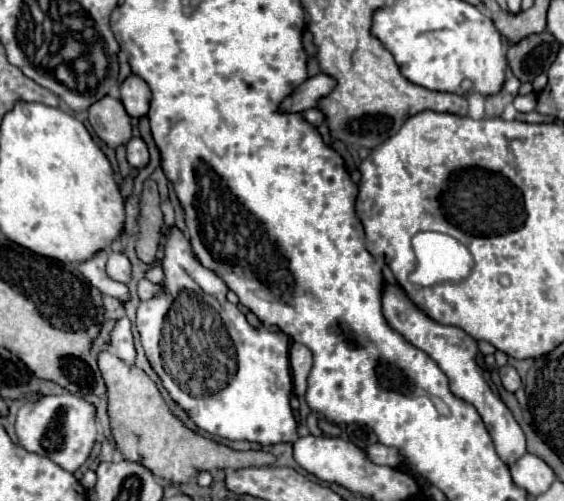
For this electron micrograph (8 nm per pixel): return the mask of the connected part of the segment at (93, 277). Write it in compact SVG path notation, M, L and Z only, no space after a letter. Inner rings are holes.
M102 249L98 251L92 259L86 259L84 263L76 263L76 269L96 287L100 289L104 295L110 295L110 297L116 297L120 301L126 301L128 299L128 287L124 283L118 283L118 281L112 281L106 271L104 271L104 265L106 265L106 259L108 259L108 249Z

